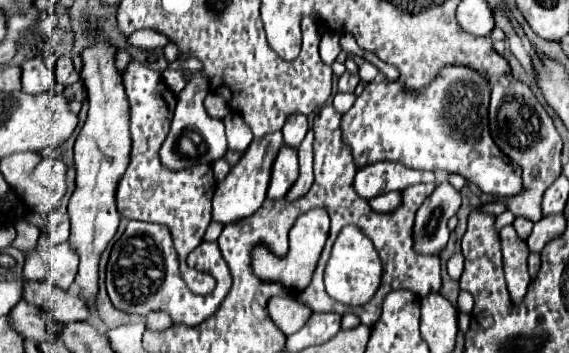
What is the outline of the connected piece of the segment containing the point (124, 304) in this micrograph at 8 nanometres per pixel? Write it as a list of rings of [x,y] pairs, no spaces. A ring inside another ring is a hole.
[[[129,222],[123,236],[115,242],[109,262],[107,262],[107,294],[115,308],[129,314],[149,314],[153,310],[167,310],[173,322],[183,322],[189,326],[207,320],[223,302],[231,288],[231,274],[221,256],[217,242],[201,242],[189,256],[187,264],[195,270],[211,274],[217,282],[215,290],[207,296],[197,296],[189,290],[179,272],[177,252],[167,228],[149,222]]]

